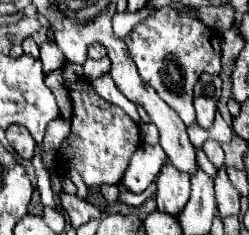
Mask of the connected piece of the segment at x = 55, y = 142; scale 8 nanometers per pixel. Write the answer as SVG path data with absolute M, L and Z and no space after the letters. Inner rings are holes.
M57 118L52 120L46 128L42 148L44 148L46 152L54 152L54 154L56 154L62 141L69 135L70 131L70 119L64 120L62 118Z

